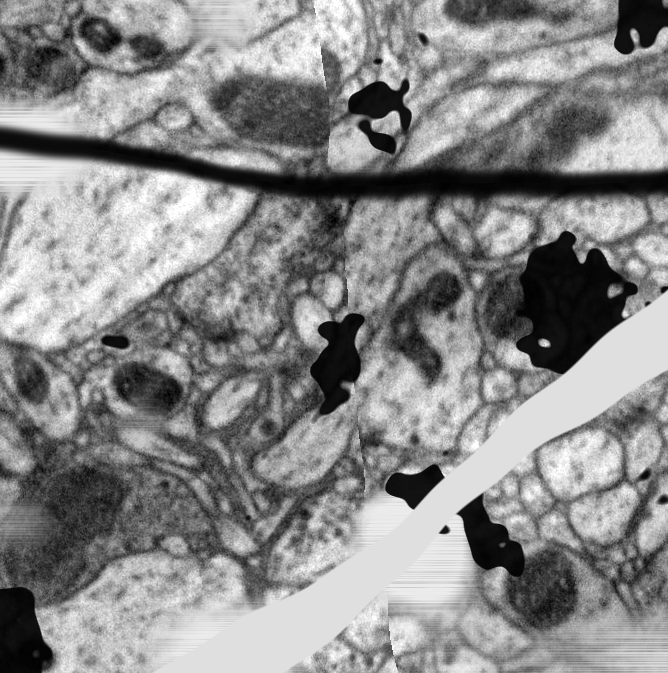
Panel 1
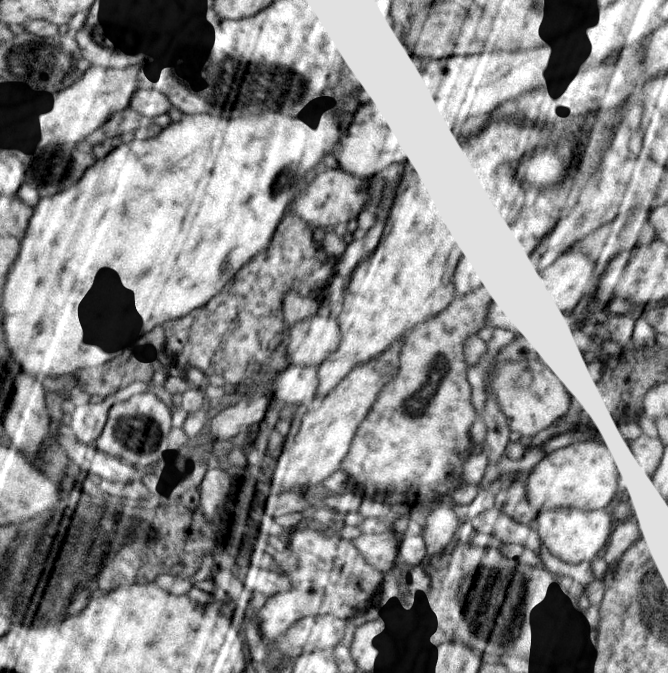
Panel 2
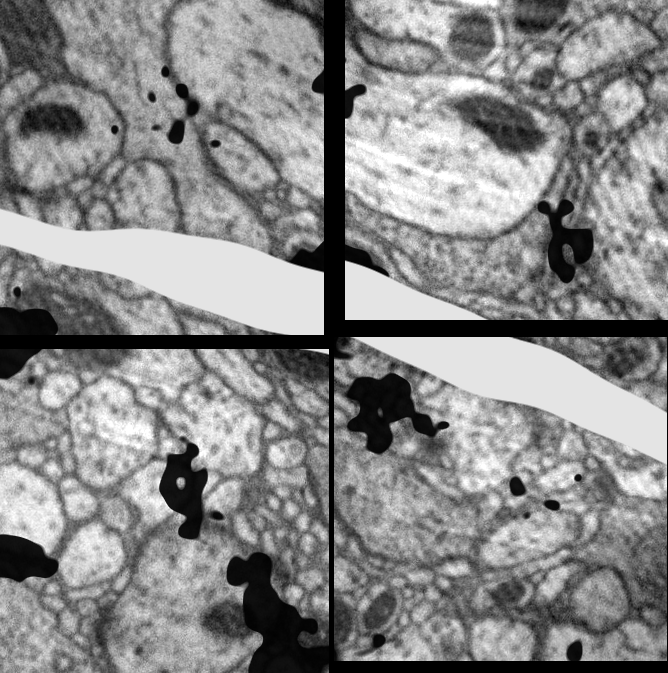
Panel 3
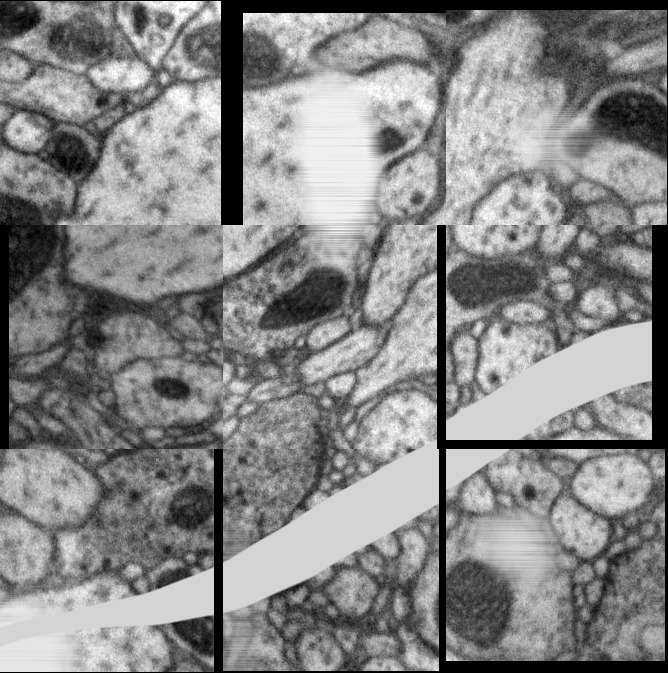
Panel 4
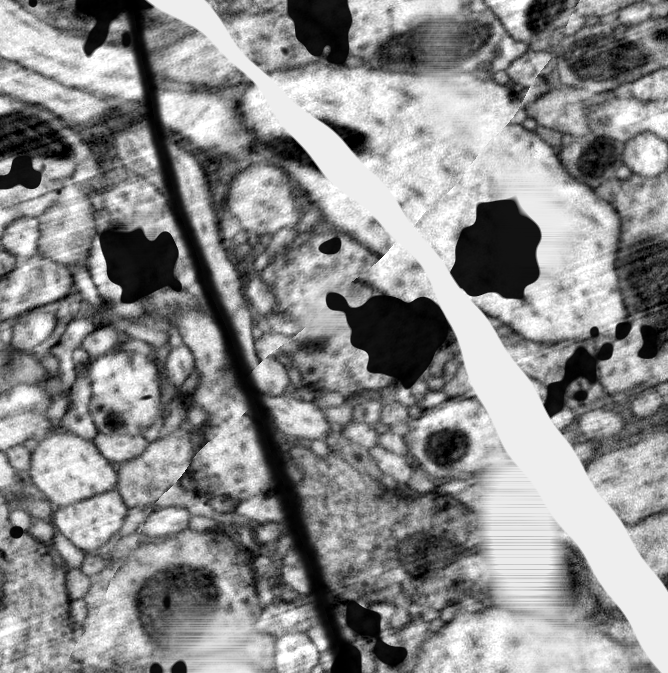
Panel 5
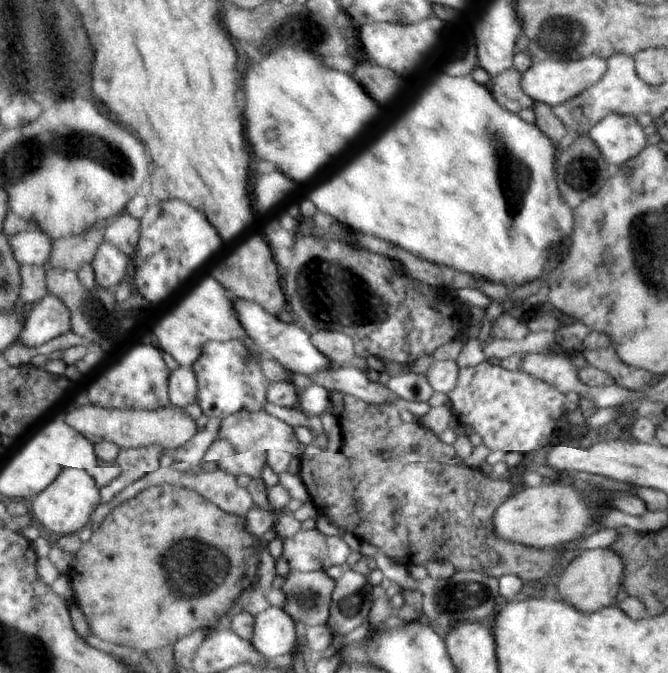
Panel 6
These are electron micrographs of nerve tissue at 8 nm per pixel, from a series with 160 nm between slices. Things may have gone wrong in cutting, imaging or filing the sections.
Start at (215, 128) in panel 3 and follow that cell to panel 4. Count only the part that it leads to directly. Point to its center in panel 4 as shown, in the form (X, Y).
(410, 188)

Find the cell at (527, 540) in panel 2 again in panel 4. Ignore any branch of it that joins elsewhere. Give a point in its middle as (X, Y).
(476, 495)

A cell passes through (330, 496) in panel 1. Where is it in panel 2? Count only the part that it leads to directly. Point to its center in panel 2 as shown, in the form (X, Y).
(336, 581)

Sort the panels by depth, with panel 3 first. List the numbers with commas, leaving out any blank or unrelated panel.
3, 6, 4, 5, 2, 1

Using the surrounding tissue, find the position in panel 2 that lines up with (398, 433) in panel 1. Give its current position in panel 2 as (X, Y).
(385, 493)

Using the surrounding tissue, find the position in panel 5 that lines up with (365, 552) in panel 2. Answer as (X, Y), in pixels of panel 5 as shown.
(289, 558)

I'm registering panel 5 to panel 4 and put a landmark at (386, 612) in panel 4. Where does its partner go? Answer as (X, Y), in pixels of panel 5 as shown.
(292, 592)

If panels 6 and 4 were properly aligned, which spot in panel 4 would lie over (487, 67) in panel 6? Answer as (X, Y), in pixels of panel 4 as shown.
(162, 72)

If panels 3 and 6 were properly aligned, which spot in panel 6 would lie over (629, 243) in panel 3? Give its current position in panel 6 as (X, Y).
(621, 274)

